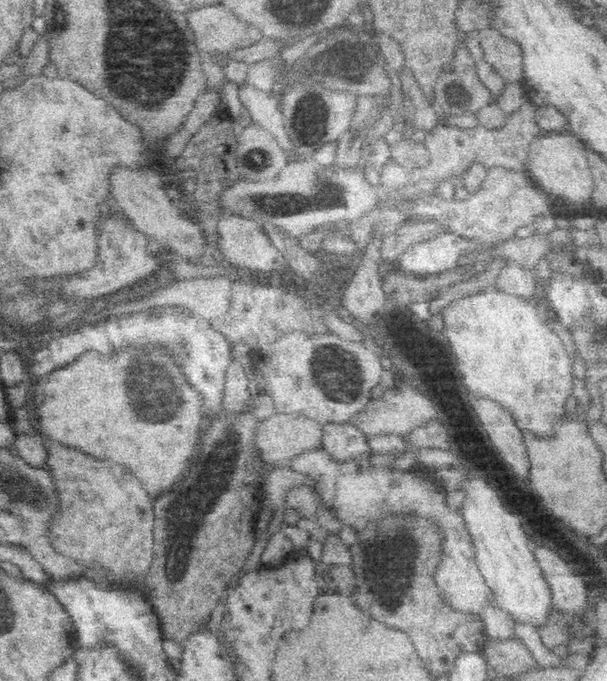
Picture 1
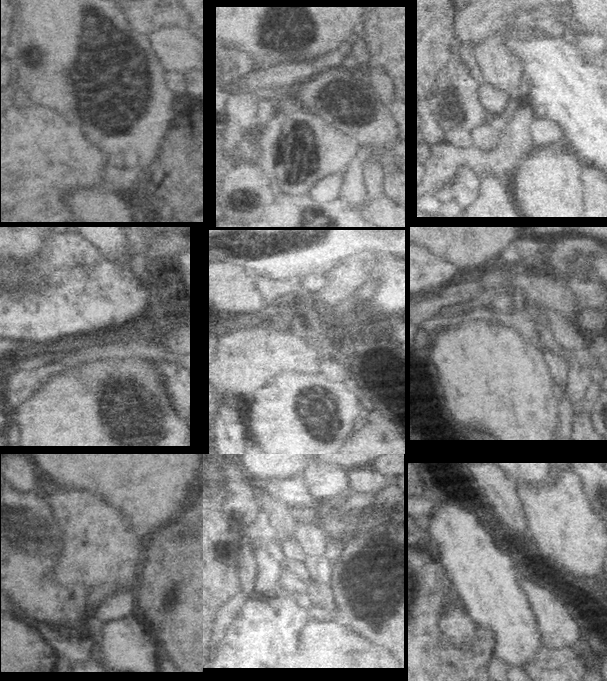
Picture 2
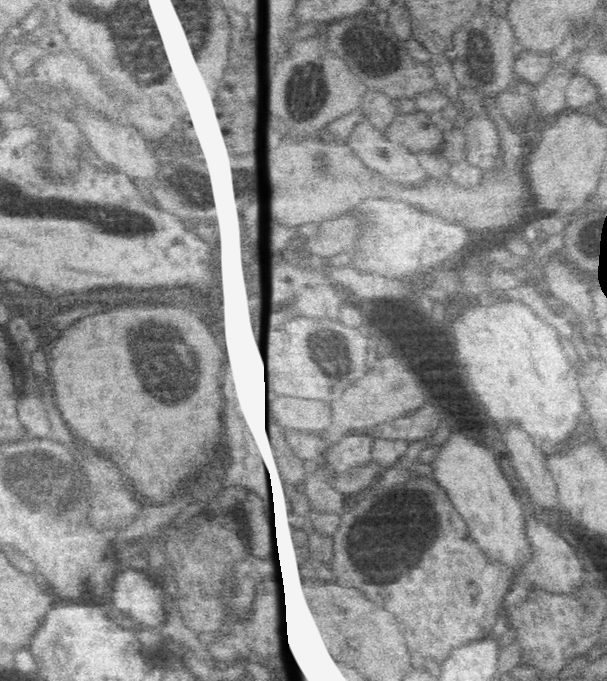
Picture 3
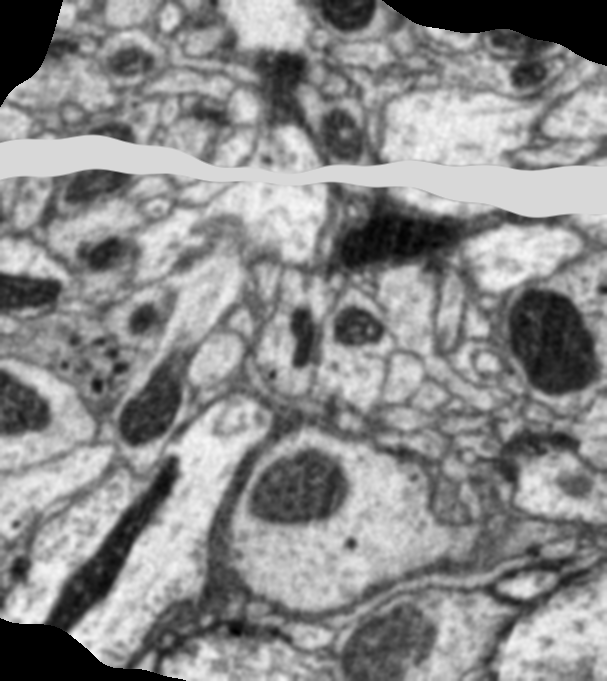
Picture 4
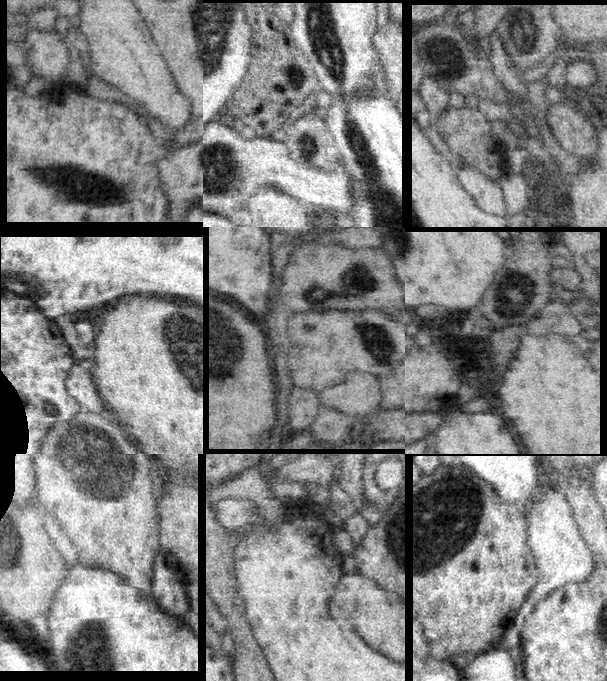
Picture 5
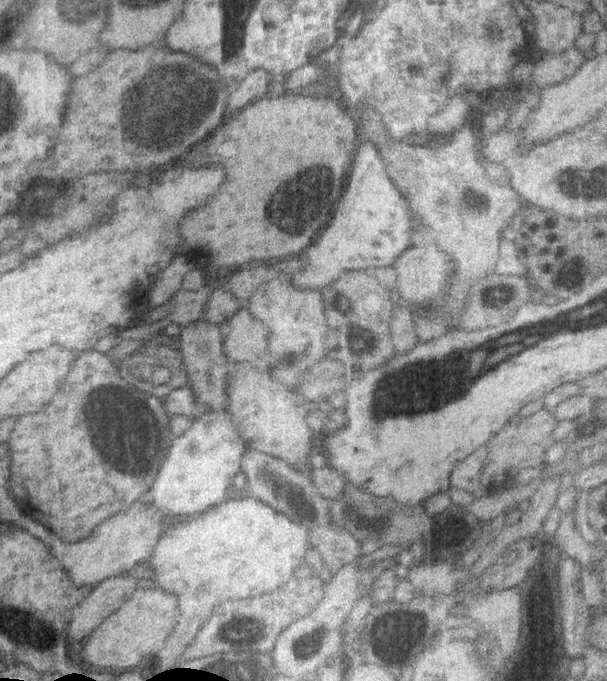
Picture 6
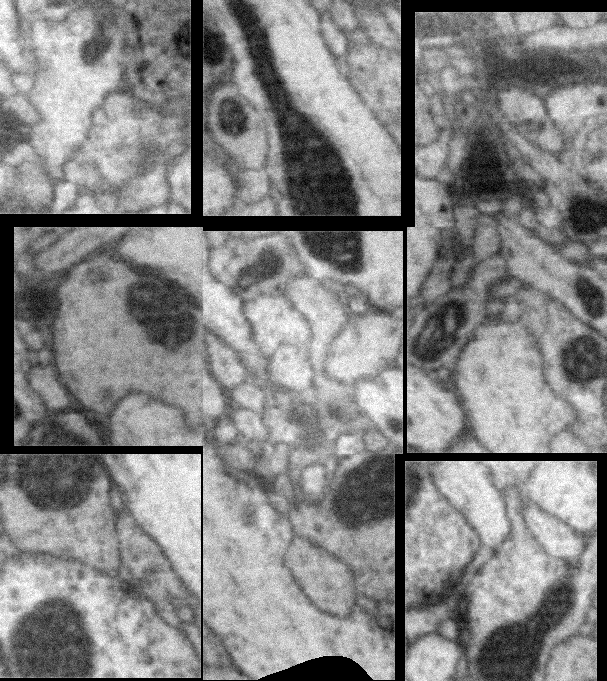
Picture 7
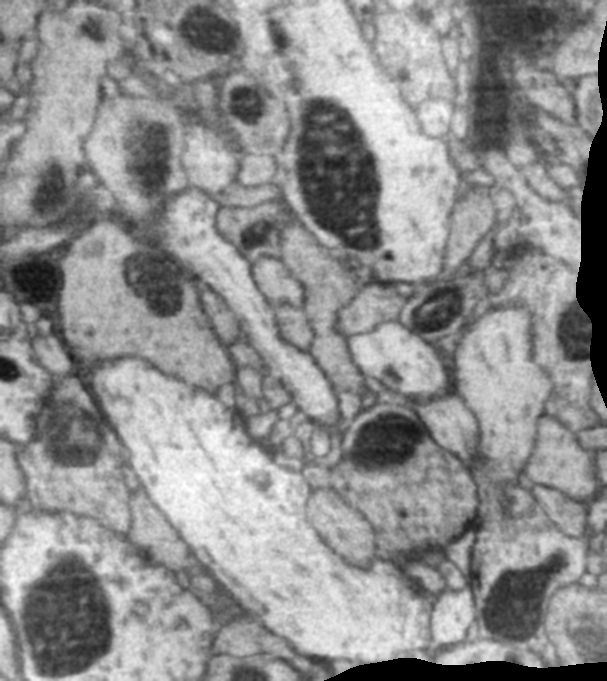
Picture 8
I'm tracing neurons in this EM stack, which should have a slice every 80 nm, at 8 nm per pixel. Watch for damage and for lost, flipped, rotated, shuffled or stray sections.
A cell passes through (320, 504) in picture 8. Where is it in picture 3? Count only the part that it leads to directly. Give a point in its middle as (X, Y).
(338, 619)

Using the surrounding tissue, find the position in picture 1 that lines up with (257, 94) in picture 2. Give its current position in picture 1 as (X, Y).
(274, 58)

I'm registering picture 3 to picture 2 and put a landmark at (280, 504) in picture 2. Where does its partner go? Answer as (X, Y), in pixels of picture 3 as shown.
(299, 464)

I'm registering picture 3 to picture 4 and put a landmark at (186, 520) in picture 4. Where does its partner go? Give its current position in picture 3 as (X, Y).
(99, 262)

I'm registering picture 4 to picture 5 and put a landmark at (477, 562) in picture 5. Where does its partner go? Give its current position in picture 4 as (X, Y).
(593, 308)

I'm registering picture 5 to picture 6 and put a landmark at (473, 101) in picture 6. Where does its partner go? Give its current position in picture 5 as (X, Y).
(117, 152)

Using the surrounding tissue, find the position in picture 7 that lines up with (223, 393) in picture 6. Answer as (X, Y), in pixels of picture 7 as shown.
(345, 400)

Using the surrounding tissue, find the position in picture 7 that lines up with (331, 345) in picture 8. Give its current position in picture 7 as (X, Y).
(330, 382)

